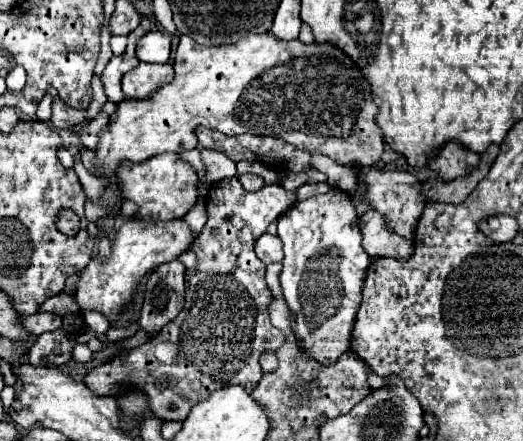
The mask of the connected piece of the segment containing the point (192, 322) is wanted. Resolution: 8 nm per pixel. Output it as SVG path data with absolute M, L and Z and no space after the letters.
M237 177L213 183L207 193L209 221L205 223L191 249L197 255L197 263L185 275L185 307L173 323L169 323L147 343L147 347L141 345L137 349L131 349L131 353L121 353L119 357L115 355L105 365L91 369L83 377L83 383L93 393L105 397L117 397L125 389L137 389L149 399L149 407L153 409L155 417L161 417L163 421L185 421L189 411L199 401L205 401L215 389L241 385L247 389L247 393L251 393L263 375L259 367L259 357L265 351L277 351L277 345L273 343L275 327L271 325L267 313L273 295L265 283L265 263L255 255L255 243L263 233L267 233L267 227L275 219L279 219L295 205L295 201L297 193L285 191L277 183L265 185L255 193L245 191Z

